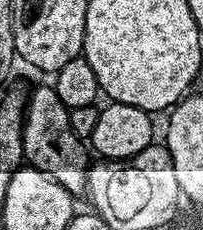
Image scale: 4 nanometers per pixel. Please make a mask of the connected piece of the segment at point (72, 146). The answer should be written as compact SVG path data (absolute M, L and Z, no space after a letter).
M55 86L36 87L32 95L30 91L24 109L24 157L27 166L49 175L73 197L80 197L88 190L90 151L85 140L79 139L74 129L70 129L69 110L62 105L62 97L58 97Z

